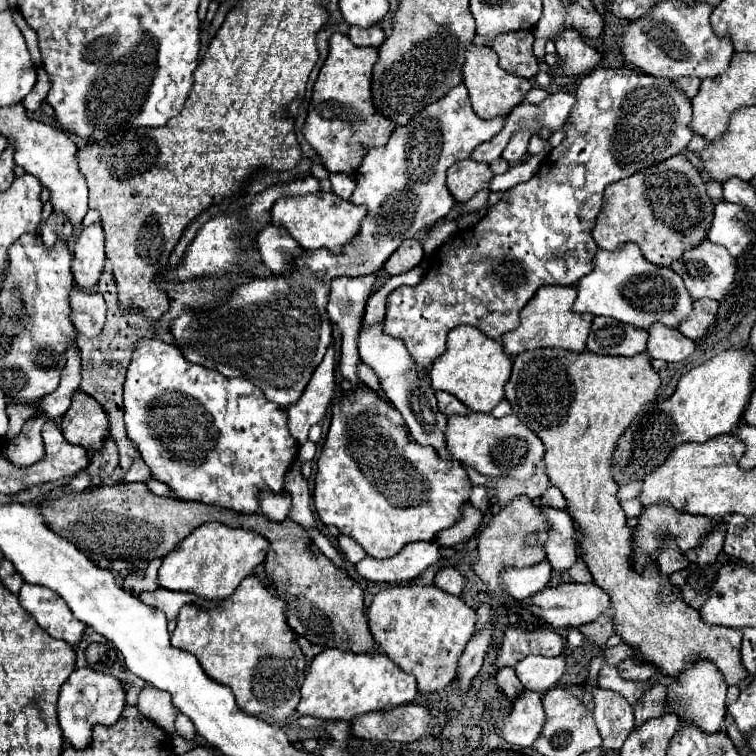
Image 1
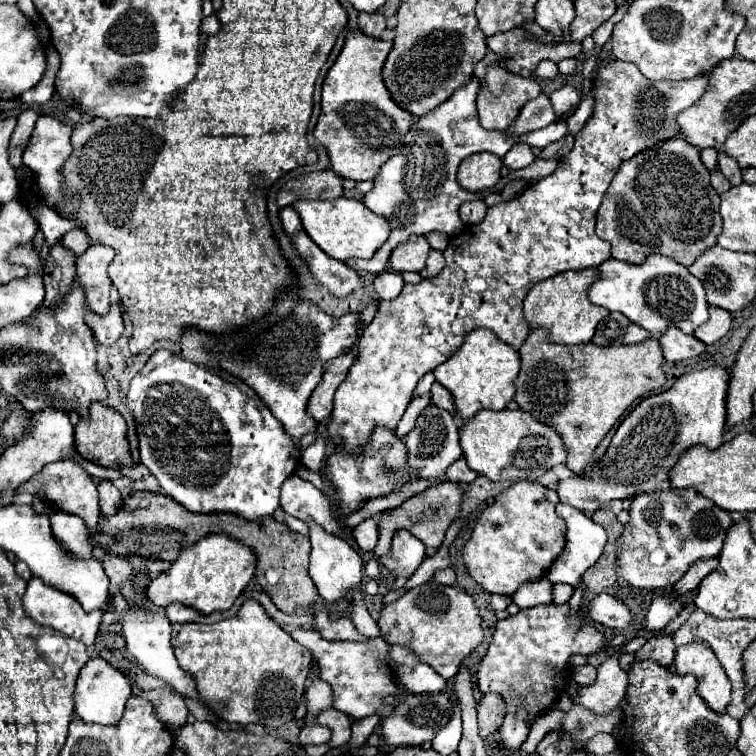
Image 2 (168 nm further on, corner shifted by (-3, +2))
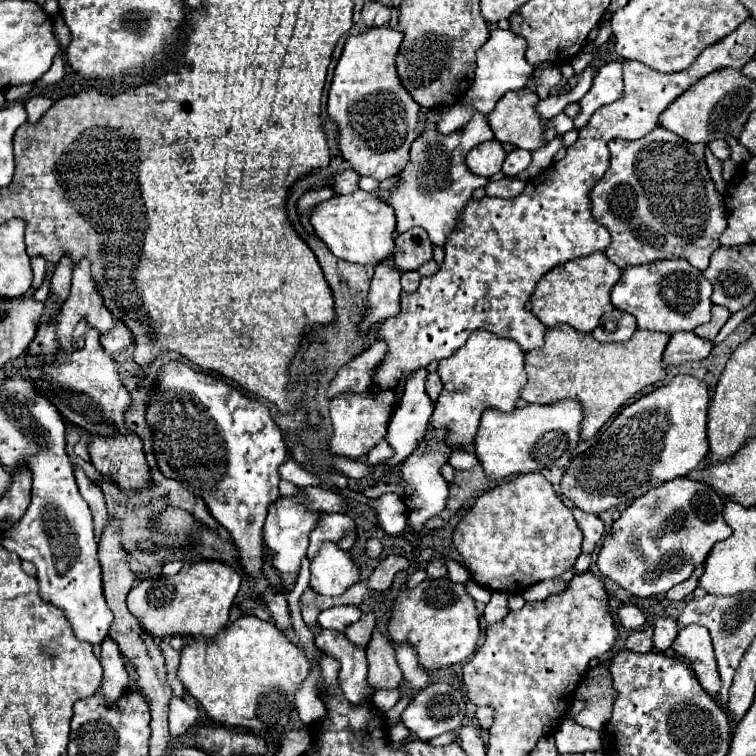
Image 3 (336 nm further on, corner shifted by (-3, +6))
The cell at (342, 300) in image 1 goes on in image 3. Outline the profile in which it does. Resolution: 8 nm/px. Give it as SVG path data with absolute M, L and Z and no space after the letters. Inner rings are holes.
M326 186L326 188L322 188L322 190L310 190L310 192L306 192L306 194L298 200L298 214L300 214L302 226L306 228L306 232L312 232L312 224L310 224L312 208L318 206L320 202L324 202L324 200L334 198L334 196L336 196L336 192L334 192L330 186Z

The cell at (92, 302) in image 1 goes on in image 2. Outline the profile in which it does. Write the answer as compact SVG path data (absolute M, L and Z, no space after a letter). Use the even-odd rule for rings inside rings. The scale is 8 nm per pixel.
M110 304L108 312L104 316L98 316L86 308L86 324L92 328L92 334L100 344L112 344L124 332L122 312L120 312L118 304Z

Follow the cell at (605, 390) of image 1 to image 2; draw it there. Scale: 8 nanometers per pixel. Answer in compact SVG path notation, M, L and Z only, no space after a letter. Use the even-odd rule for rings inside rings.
M546 330L530 332L520 348L522 368L514 382L518 406L542 424L554 428L568 452L566 466L582 476L594 460L594 450L634 400L656 394L664 382L660 342L650 338L632 346L562 346L546 342Z

